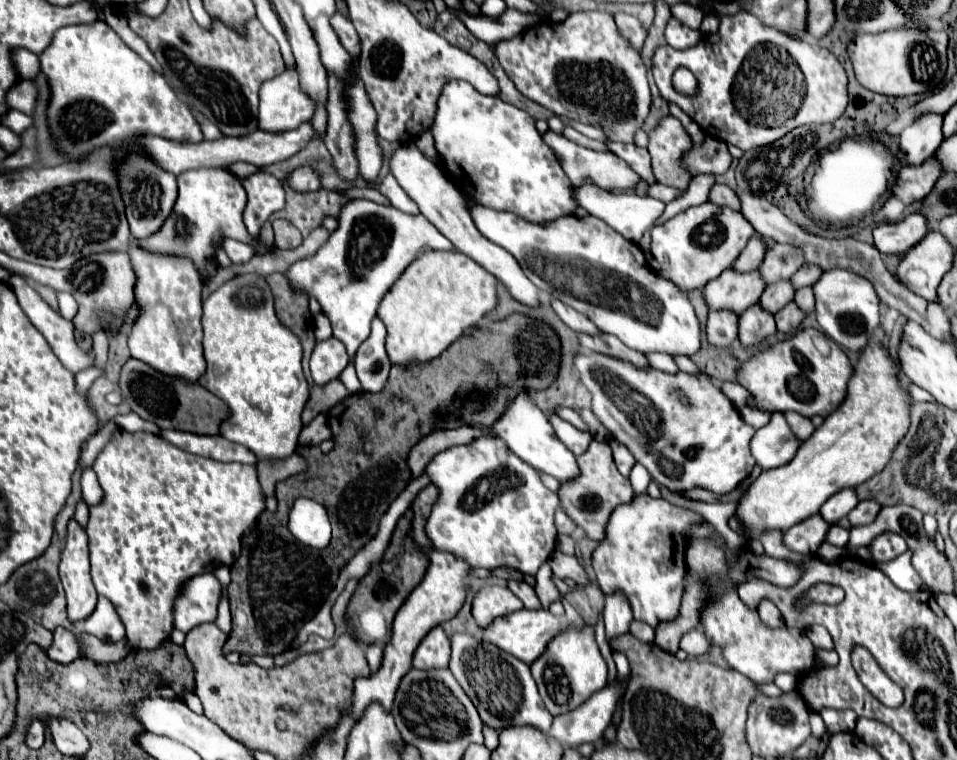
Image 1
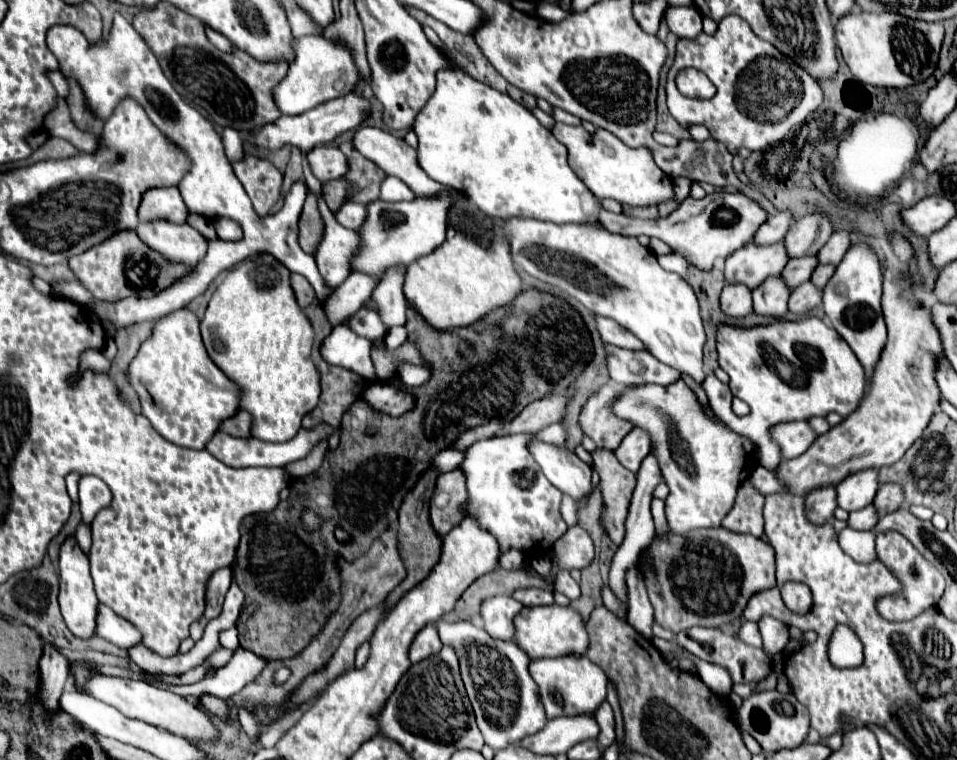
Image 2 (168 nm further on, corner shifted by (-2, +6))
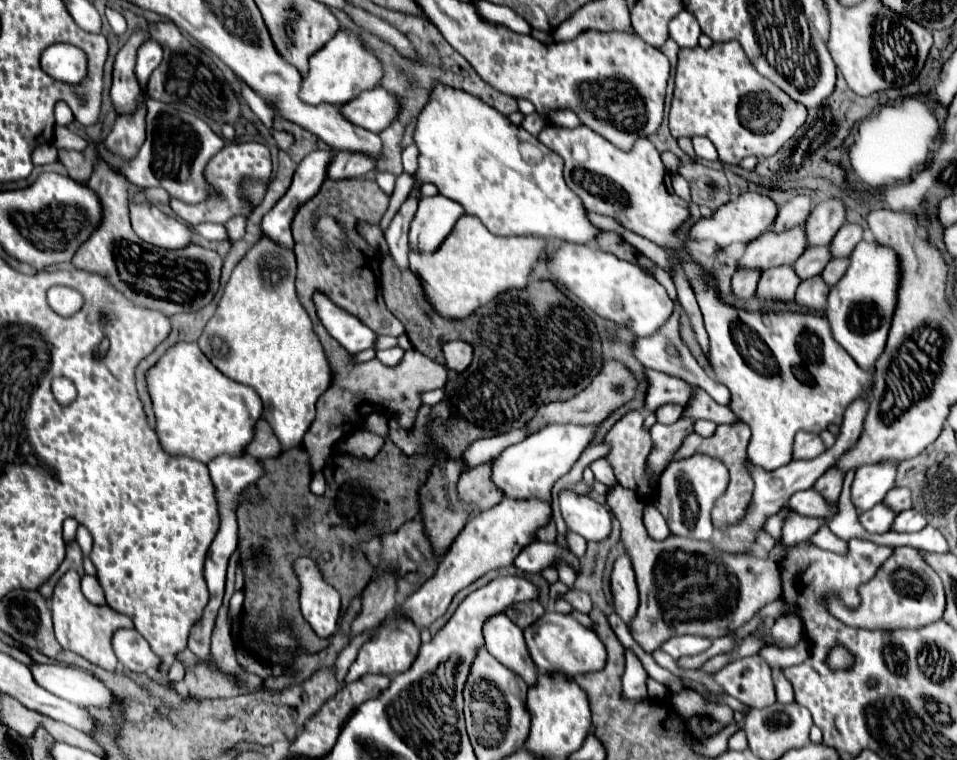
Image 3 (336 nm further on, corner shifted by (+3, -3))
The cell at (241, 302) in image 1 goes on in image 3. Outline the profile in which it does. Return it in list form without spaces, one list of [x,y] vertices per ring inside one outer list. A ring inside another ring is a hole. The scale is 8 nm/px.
[[[261,238],[235,266],[225,286],[225,292],[217,304],[217,310],[207,322],[197,344],[221,374],[235,382],[251,386],[261,396],[263,406],[271,406],[269,422],[273,432],[277,434],[277,440],[281,442],[281,452],[301,446],[303,434],[315,420],[315,402],[329,388],[331,372],[321,342],[313,332],[313,324],[295,294],[293,252],[277,246],[269,238]]]

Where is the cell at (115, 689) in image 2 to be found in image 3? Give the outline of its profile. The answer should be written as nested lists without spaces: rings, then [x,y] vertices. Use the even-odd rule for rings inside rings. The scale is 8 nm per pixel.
[[[33,664],[31,672],[39,686],[77,706],[111,708],[117,704],[117,696],[111,688],[85,672],[51,664]]]

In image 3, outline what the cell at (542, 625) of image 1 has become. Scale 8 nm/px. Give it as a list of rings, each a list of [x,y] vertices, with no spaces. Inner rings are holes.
[[[547,612],[537,624],[525,628],[523,634],[529,654],[541,672],[559,672],[573,678],[577,674],[597,672],[605,666],[607,654],[603,642],[597,638],[593,630],[581,626],[571,614]]]

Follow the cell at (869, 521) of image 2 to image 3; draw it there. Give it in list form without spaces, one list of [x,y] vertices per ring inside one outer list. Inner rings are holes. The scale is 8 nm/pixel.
[[[877,504],[877,506],[873,506],[871,510],[867,510],[867,512],[861,512],[859,514],[859,522],[861,522],[861,526],[867,530],[867,532],[877,532],[877,534],[883,534],[883,532],[887,532],[889,528],[891,528],[891,522],[895,520],[895,512],[893,510],[889,510],[887,506],[883,506],[883,504]]]

